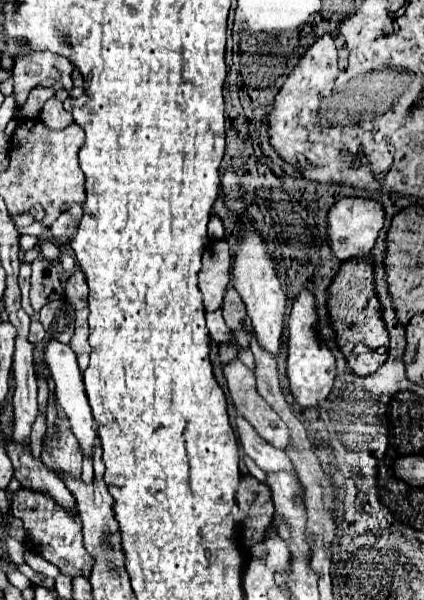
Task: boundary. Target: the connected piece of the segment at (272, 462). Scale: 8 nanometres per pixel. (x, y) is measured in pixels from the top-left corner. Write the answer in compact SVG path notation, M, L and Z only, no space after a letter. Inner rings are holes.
M241 415L237 417L237 433L239 433L239 439L241 439L243 451L257 463L257 467L261 467L267 473L291 471L291 475L297 475L287 453L271 447L265 439L261 439L257 435L257 431Z

